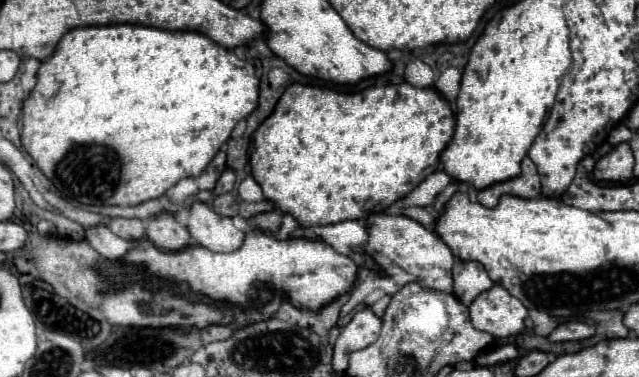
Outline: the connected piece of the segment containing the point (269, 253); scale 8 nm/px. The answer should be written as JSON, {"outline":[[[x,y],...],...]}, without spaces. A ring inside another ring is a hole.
{"outline":[[[250,232],[242,248],[230,254],[212,252],[198,244],[188,246],[182,252],[164,252],[152,246],[150,242],[140,242],[126,254],[128,264],[146,264],[150,274],[160,278],[172,278],[178,282],[190,284],[192,290],[206,294],[218,302],[228,304],[244,304],[244,292],[248,292],[252,280],[272,280],[276,288],[284,290],[292,304],[298,308],[318,310],[332,302],[334,298],[348,292],[354,282],[356,274],[362,266],[358,266],[350,256],[340,256],[334,248],[328,248],[324,240],[306,240],[306,238],[288,238],[278,240],[264,232]]]}

